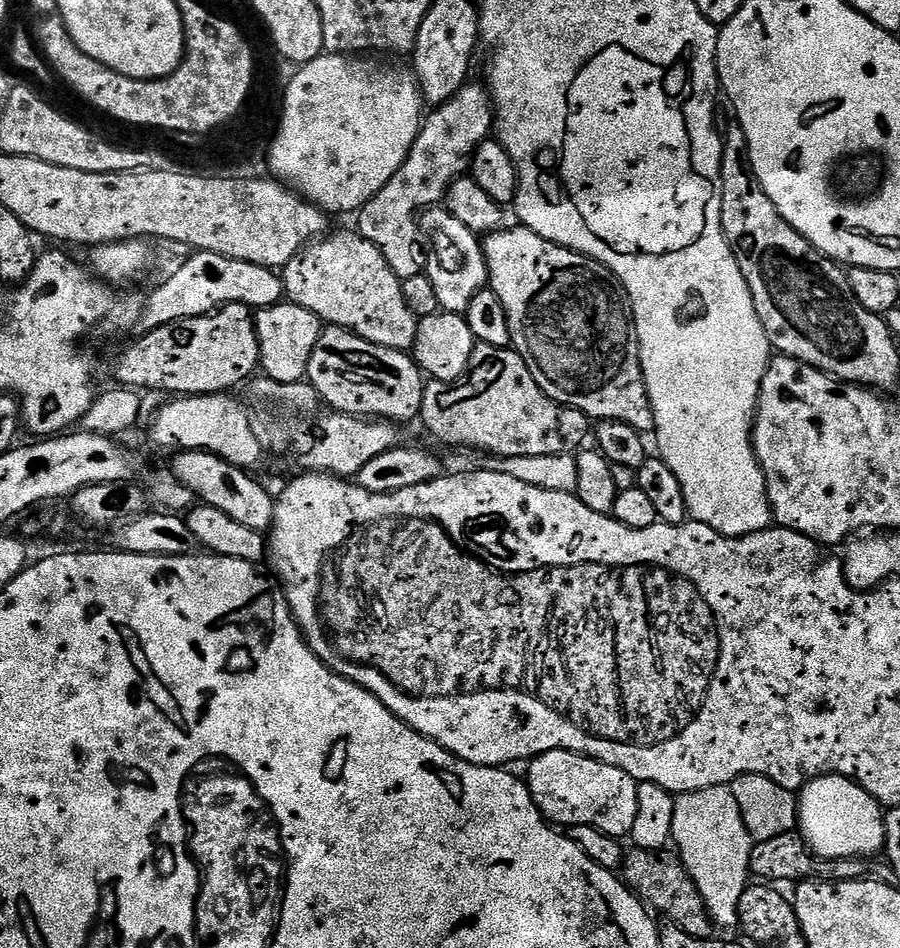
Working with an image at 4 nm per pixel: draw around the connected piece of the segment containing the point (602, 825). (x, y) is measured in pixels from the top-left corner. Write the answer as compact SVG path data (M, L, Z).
M550 750L543 752L541 756L531 757L528 766L526 783L532 795L532 801L536 803L536 809L541 812L545 820L556 826L564 824L563 826L568 828L590 826L602 834L617 838L627 837L631 833L634 814L638 812L638 784L630 778L630 774L618 770L618 766L610 766L600 760L566 750Z

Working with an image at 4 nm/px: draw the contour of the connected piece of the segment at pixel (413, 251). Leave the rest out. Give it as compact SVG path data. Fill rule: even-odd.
M483 83L465 84L457 96L450 98L445 104L433 107L425 115L418 138L414 142L406 162L402 162L398 174L394 174L394 178L390 178L390 182L386 182L386 186L382 186L382 190L378 190L378 194L374 194L374 198L370 198L370 202L366 202L360 209L358 213L360 235L365 236L370 242L374 242L374 246L378 246L382 258L386 258L390 270L394 270L394 274L401 282L414 278L415 275L425 275L426 272L426 252L422 247L422 233L418 217L425 210L439 205L447 197L449 186L459 176L463 176L469 171L470 161L475 152L478 151L484 140L489 139L493 128L494 105L487 87Z

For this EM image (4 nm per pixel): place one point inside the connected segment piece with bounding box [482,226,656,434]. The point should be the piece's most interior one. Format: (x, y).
(569, 319)

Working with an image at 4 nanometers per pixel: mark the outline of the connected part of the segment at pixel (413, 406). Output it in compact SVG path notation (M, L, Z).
M331 326L325 327L321 331L318 338L318 346L314 346L314 354L310 354L310 366L308 367L308 374L306 377L308 383L312 384L314 390L320 396L321 401L325 405L329 404L329 409L343 412L346 416L359 416L361 418L375 418L380 422L391 422L393 425L401 426L400 424L408 424L413 419L414 421L419 417L420 407L422 406L422 398L424 397L424 386L426 377L417 366L415 359L407 351L399 352L393 348L386 346L378 346L374 342L366 342L366 338L355 336L352 332L348 332L345 328L333 328Z

